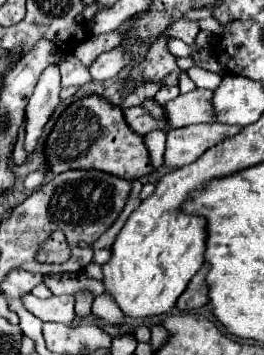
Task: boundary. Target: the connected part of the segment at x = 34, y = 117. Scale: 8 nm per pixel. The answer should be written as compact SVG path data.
M50 65L40 75L40 81L34 89L34 95L26 107L26 137L24 137L24 151L30 157L32 151L38 147L42 137L44 125L54 115L54 109L60 105L60 71L56 65Z

